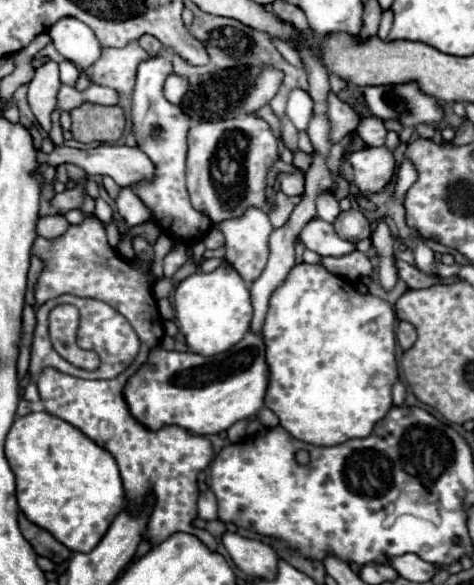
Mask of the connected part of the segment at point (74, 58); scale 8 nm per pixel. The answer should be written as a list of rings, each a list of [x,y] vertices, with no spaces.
[[[63,17],[47,31],[55,49],[81,69],[93,65],[101,55],[101,45],[95,33],[75,17]]]

